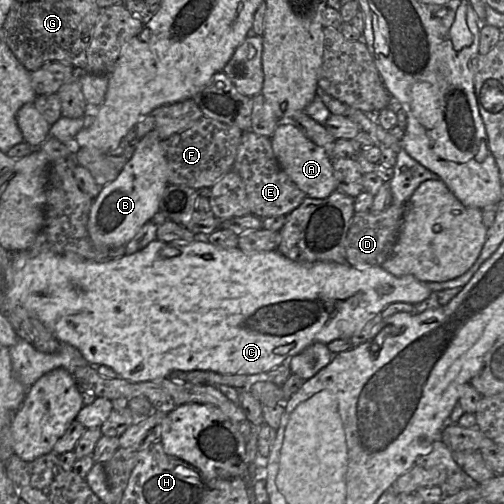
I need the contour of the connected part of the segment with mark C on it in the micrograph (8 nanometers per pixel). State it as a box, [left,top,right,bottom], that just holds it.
[3,239,432,383]

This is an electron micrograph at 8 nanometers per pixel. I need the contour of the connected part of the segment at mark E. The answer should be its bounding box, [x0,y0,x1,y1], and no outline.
[233,131,306,219]

